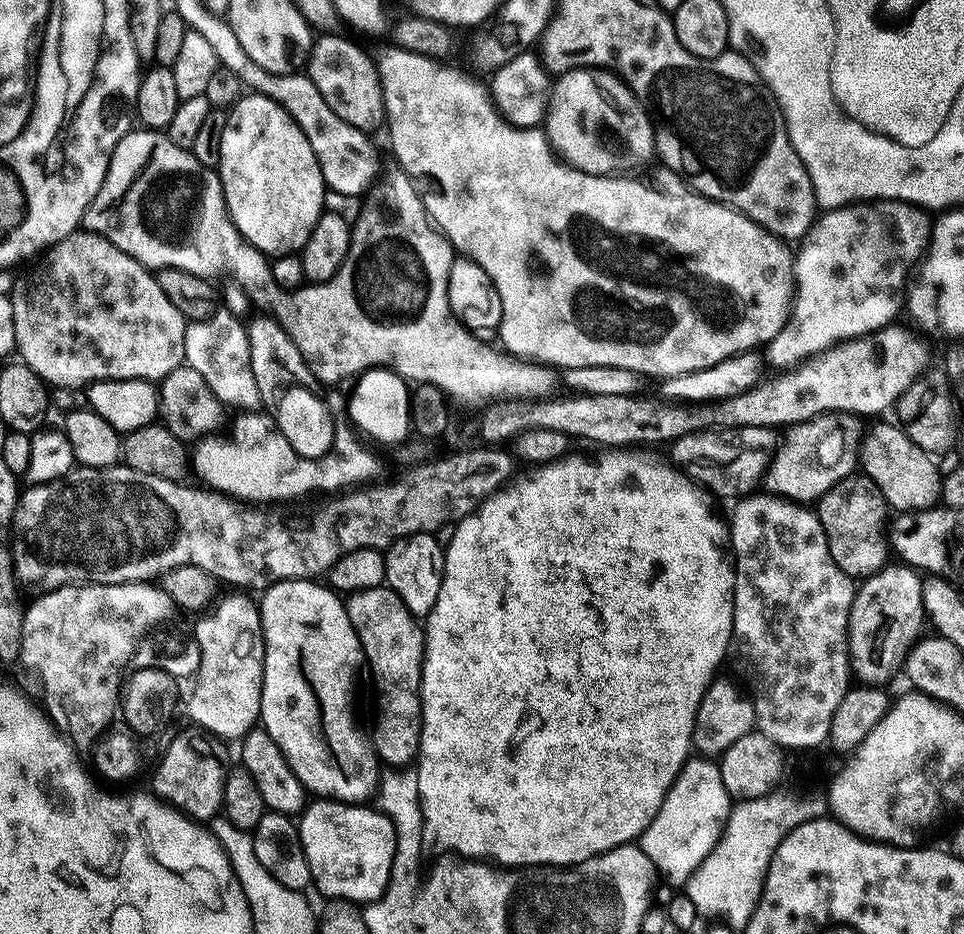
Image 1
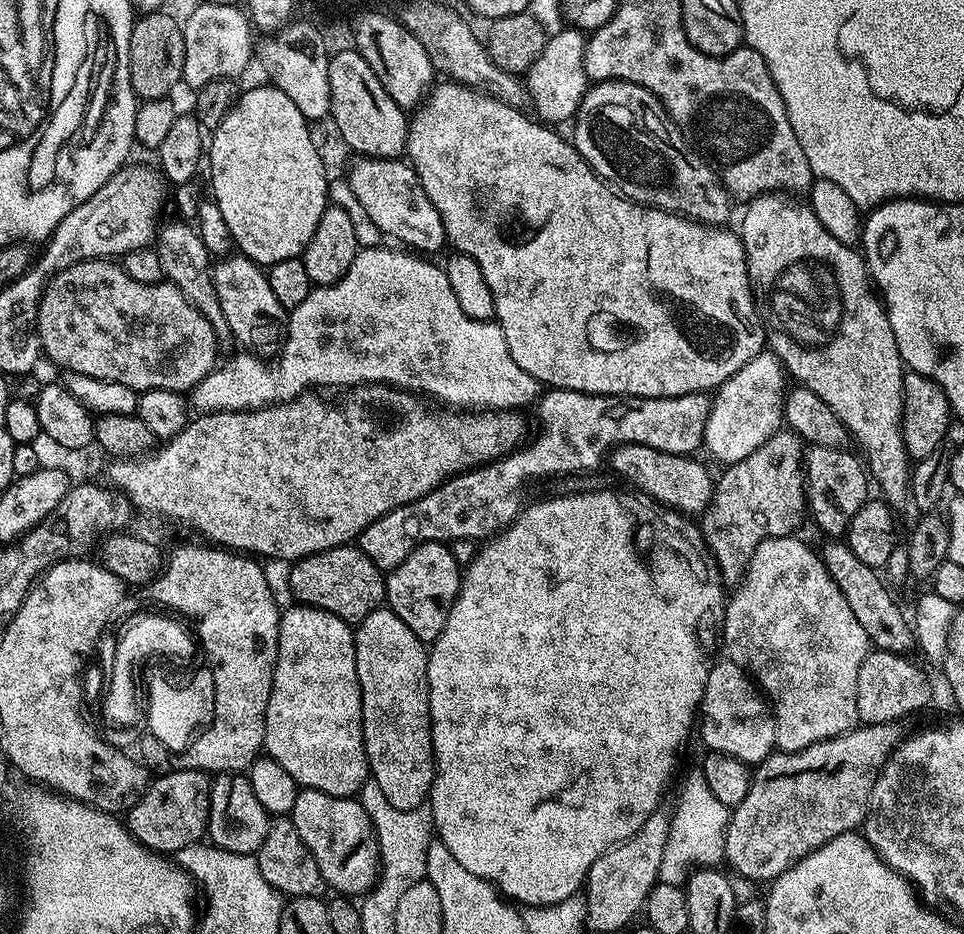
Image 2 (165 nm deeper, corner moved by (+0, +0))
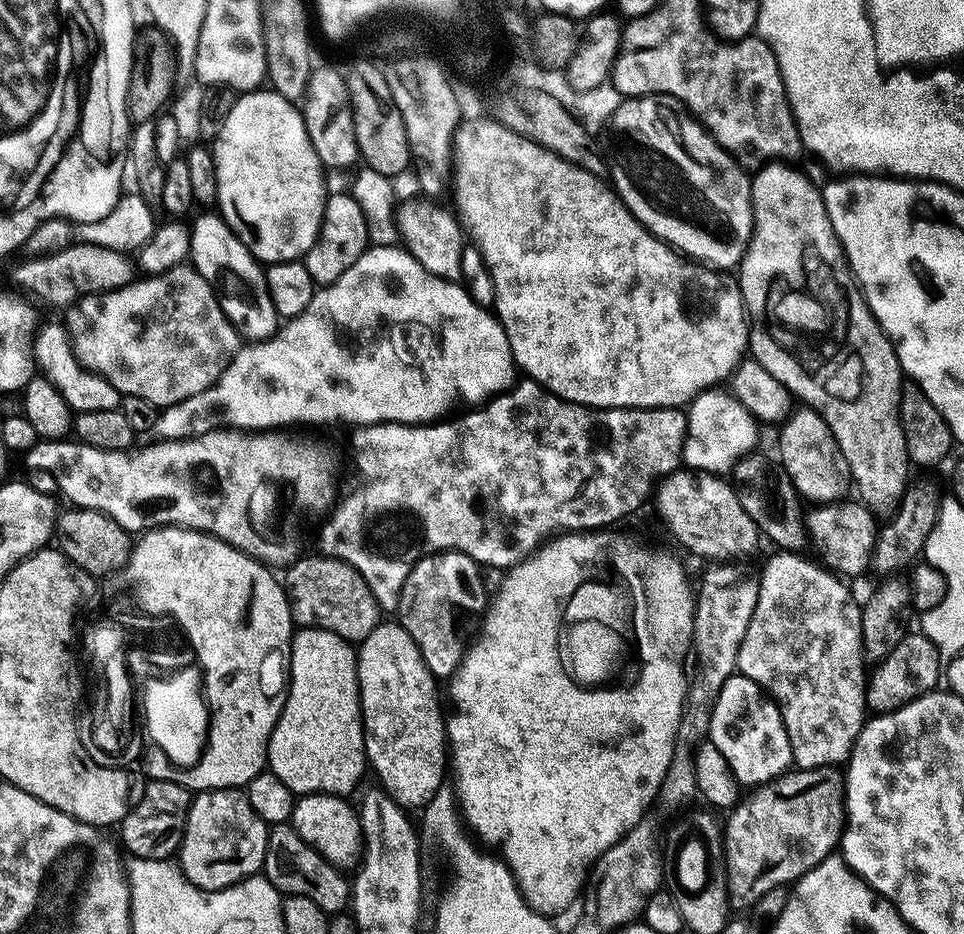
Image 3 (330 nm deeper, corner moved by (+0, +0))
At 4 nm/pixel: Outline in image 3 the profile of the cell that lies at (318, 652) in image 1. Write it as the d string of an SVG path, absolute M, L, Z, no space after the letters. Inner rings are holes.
M304 626L299 629L292 637L292 650L288 653L288 671L286 673L286 695L283 697L280 706L280 716L276 720L274 730L270 734L268 743L268 762L267 767L294 794L327 794L329 796L347 797L347 792L352 792L356 788L356 783L366 772L366 757L364 755L364 723L360 717L360 687L358 686L358 674L356 673L356 654L357 649L349 641L343 640L338 634L334 634L328 628L314 628Z

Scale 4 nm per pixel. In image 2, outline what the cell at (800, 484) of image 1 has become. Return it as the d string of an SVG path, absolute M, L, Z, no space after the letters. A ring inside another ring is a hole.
M781 430L774 435L769 436L766 443L763 443L758 450L754 450L753 454L747 455L746 458L740 459L736 464L729 464L723 469L724 473L718 476L712 489L712 501L708 503L708 507L704 509L700 520L700 532L704 535L704 540L708 543L707 551L710 553L712 559L715 561L716 567L719 569L723 583L728 586L735 585L740 577L744 575L744 568L748 565L749 558L754 554L756 549L756 540L761 543L769 534L792 534L797 530L803 520L806 520L806 476L802 471L804 464L804 443L797 434L791 430Z

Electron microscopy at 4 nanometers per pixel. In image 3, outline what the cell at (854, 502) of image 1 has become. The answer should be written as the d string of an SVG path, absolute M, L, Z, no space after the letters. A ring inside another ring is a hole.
M798 410L784 421L780 432L779 467L790 478L797 492L805 501L813 500L816 506L835 504L843 501L853 487L850 466L826 422L817 412Z

